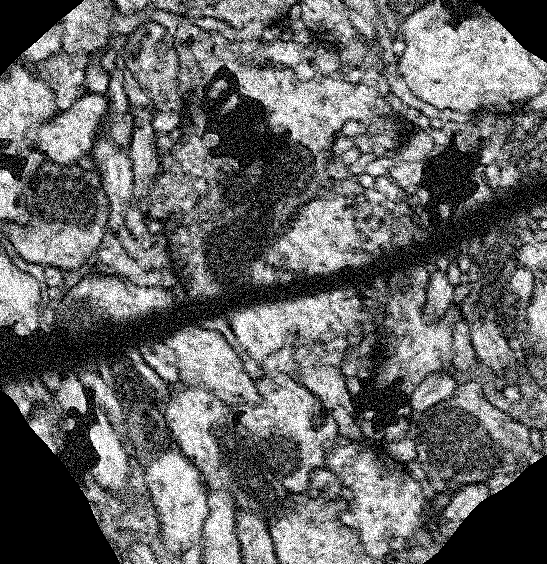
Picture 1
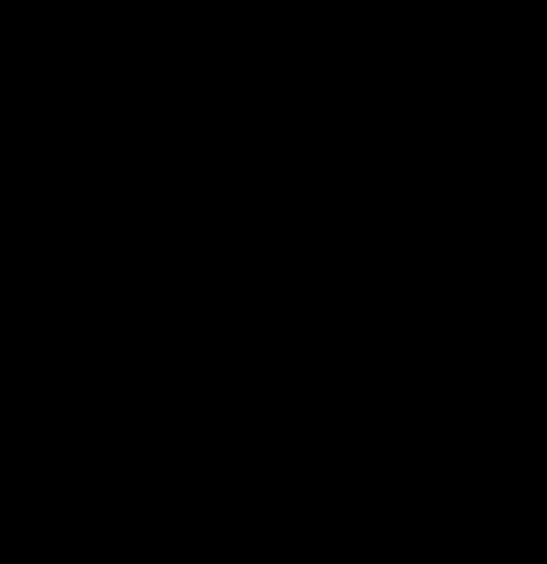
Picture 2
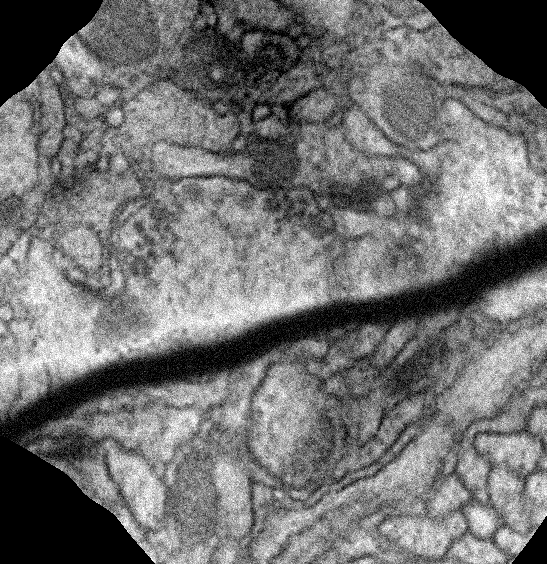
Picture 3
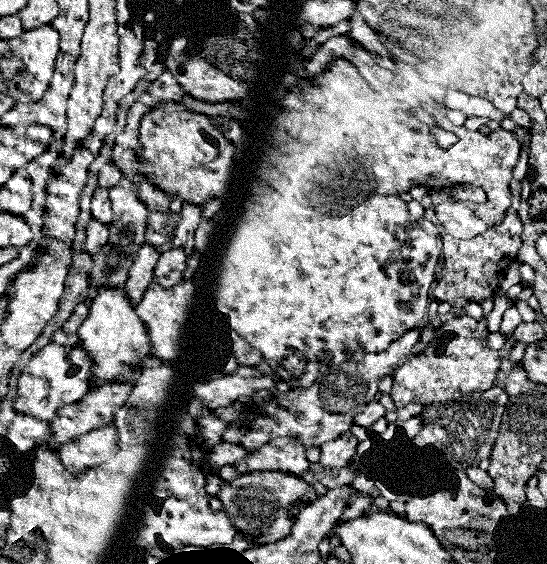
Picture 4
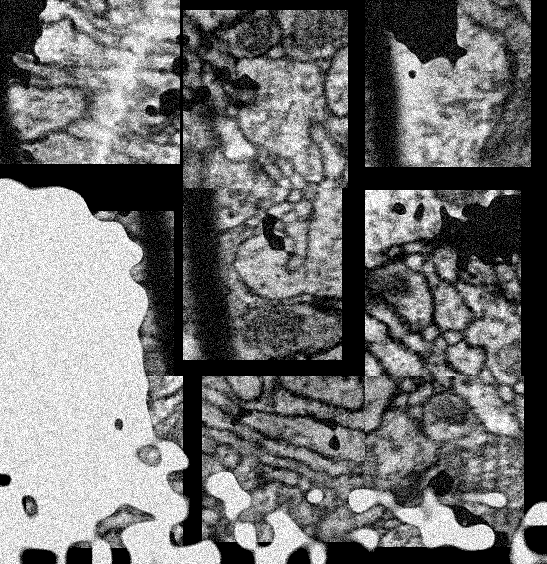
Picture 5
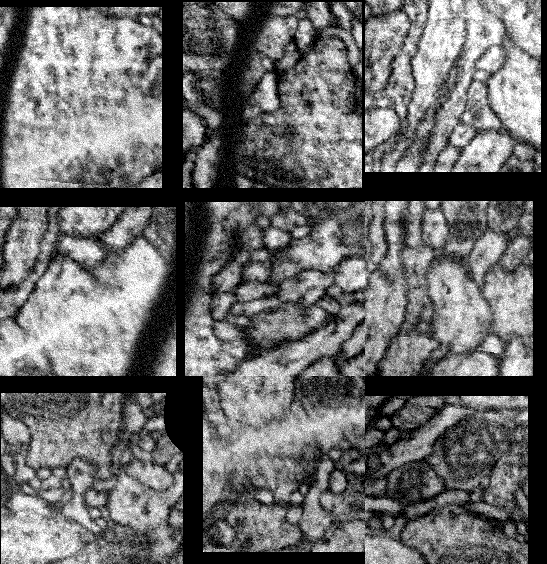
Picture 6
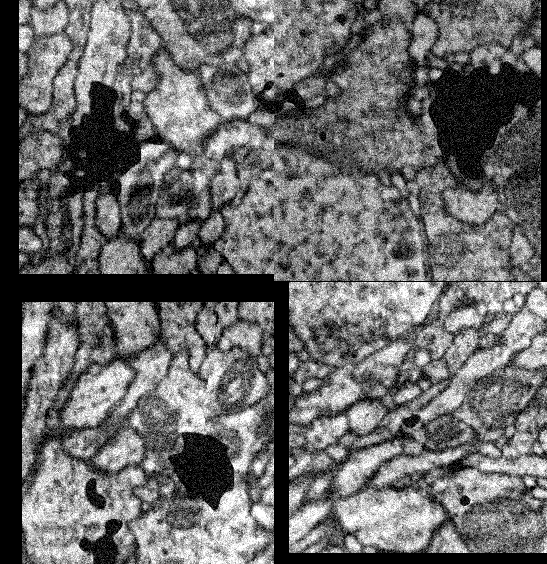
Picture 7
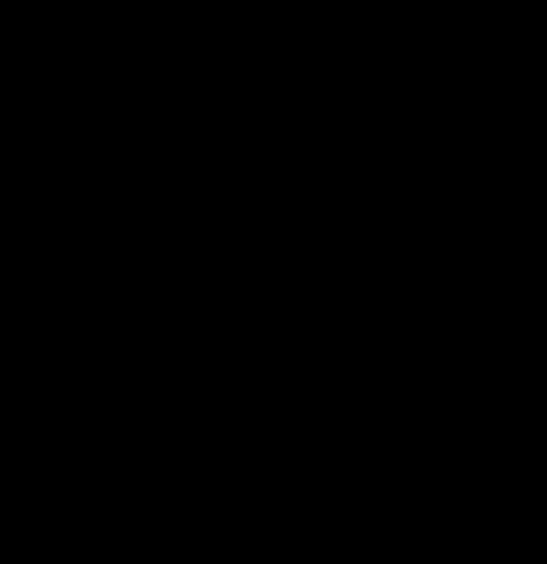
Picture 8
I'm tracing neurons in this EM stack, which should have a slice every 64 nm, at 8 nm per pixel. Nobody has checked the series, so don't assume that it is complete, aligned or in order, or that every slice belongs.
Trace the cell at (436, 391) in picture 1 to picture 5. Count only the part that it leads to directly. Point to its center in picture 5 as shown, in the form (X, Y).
(450, 315)

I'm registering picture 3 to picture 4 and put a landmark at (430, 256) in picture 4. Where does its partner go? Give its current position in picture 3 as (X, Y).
(127, 230)

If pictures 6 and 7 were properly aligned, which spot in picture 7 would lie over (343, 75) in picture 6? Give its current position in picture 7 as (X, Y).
(398, 59)

